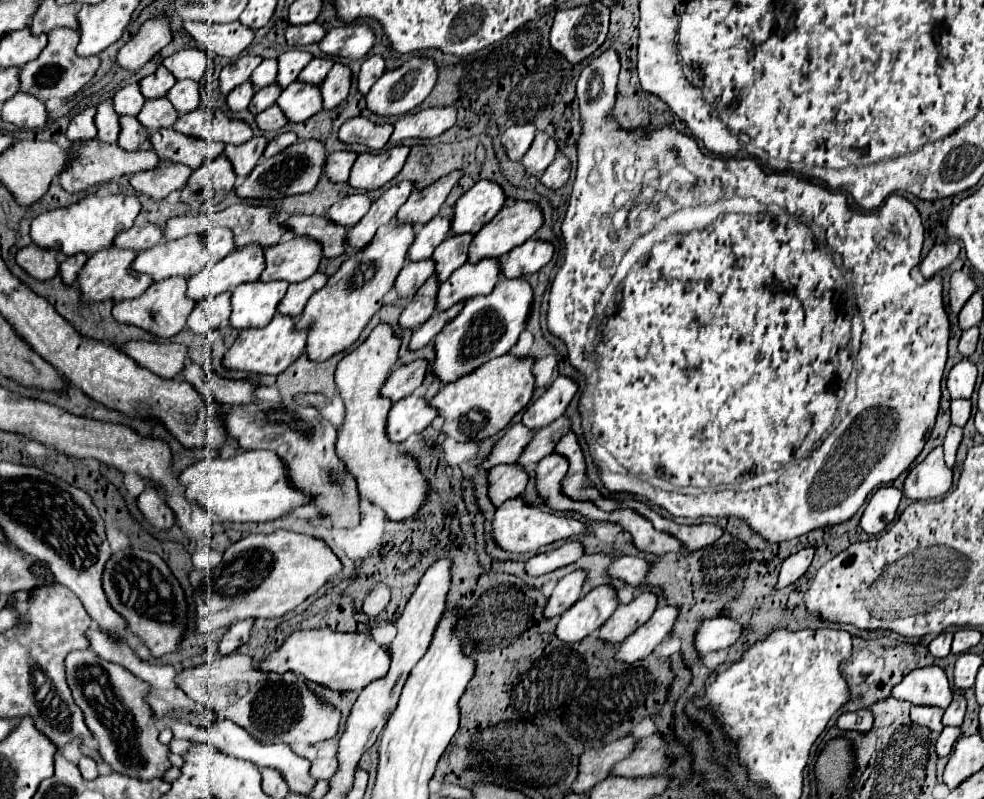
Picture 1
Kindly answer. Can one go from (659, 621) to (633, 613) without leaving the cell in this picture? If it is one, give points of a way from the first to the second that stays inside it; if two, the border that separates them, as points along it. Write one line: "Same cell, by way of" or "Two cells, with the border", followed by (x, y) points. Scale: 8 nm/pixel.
Two cells, with the border (617, 647), (642, 624), (645, 624), (657, 608)

